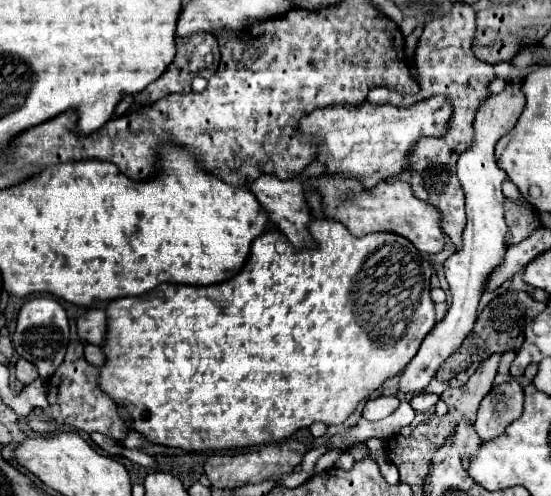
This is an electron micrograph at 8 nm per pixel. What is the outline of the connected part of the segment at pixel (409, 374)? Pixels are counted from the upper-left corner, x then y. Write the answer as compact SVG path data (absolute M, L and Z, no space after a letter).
M512 79L506 89L498 95L488 95L488 99L480 105L476 119L474 119L474 141L470 149L466 149L458 157L458 179L466 195L466 215L468 223L462 233L462 249L458 249L452 257L444 263L446 281L450 285L452 293L452 305L446 313L446 317L428 333L428 337L422 341L420 351L410 361L410 365L400 373L398 391L402 393L422 393L428 383L434 379L438 367L462 345L462 341L472 333L472 327L478 317L478 303L482 293L486 291L486 283L494 269L498 269L504 263L506 253L506 237L508 237L508 223L504 217L504 193L502 183L506 179L504 169L496 165L494 159L494 145L496 141L508 133L516 119L520 117L524 109L524 95L520 91L522 79Z

